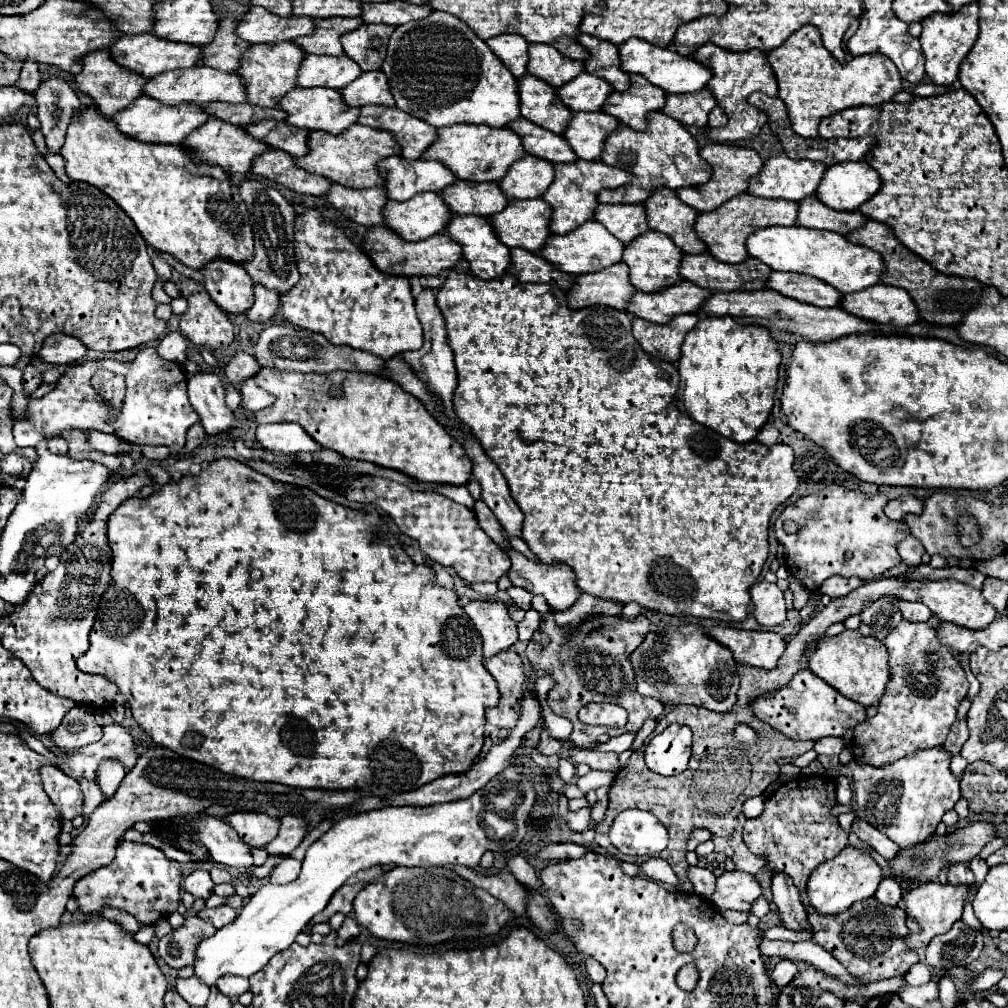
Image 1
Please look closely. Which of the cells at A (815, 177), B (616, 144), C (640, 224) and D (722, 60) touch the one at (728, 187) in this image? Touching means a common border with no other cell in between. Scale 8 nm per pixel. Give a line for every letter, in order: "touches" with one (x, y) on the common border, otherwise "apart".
A: touches (754, 175)
B: touches (701, 183)
C: apart
D: touches (725, 142)

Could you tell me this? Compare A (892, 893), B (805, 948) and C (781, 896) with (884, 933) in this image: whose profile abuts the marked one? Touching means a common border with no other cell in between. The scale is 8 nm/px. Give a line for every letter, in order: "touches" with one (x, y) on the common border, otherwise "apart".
A: touches (885, 904)
B: touches (838, 961)
C: touches (806, 911)

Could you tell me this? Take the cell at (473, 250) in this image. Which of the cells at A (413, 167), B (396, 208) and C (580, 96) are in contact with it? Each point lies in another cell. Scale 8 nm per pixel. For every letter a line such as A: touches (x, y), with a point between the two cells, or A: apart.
A: apart
B: touches (447, 223)
C: apart

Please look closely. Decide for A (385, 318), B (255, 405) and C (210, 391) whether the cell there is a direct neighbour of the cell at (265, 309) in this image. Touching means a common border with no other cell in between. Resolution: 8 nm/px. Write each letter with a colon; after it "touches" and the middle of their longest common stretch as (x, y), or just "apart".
A: touches (279, 304)
B: apart
C: apart

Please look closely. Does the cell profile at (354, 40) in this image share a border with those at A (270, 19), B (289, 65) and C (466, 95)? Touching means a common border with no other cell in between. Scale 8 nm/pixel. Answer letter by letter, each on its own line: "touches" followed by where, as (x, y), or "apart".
A: apart
B: apart
C: touches (386, 48)

